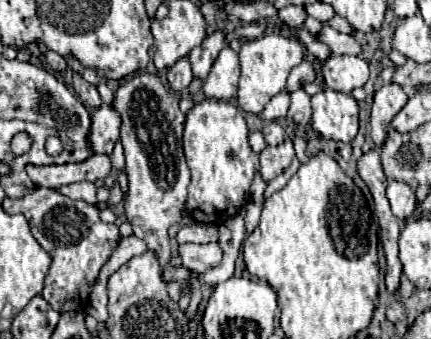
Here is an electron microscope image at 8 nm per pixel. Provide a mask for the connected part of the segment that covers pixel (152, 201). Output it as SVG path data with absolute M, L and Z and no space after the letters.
M140 72L132 76L130 80L122 82L120 88L116 90L114 98L114 108L122 116L122 146L126 154L126 172L128 172L128 196L124 198L124 208L126 208L126 218L134 228L134 236L142 238L150 250L154 250L164 266L164 280L180 280L182 286L188 286L188 268L170 268L170 236L168 228L174 222L182 220L182 214L186 210L186 194L188 194L188 184L190 184L190 170L186 166L184 150L182 150L182 130L184 130L184 120L186 116L178 108L178 96L164 84L164 80L156 72Z

